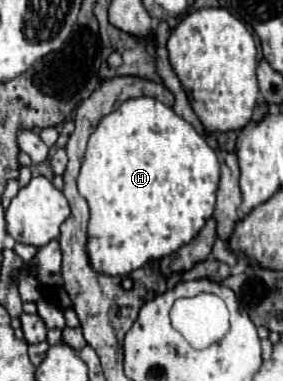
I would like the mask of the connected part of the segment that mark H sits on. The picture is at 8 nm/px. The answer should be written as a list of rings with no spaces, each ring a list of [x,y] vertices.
[[[141,96],[125,100],[99,122],[89,138],[77,182],[81,196],[91,208],[87,252],[93,270],[111,276],[127,276],[149,260],[177,252],[183,244],[191,242],[213,216],[219,186],[219,158],[205,138],[169,106],[155,98]]]

